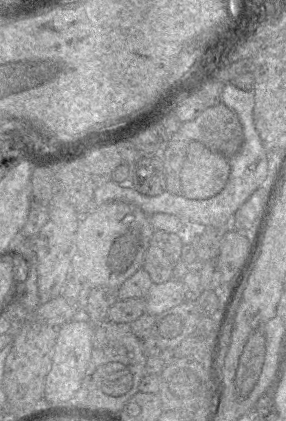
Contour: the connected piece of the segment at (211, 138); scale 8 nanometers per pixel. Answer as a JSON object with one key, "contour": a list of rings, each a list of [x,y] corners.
{"contour":[[[222,102],[207,107],[193,120],[183,122],[177,132],[167,141],[165,150],[161,154],[166,177],[166,191],[172,194],[182,194],[180,171],[190,142],[198,141],[207,148],[219,152],[230,158],[236,154],[244,143],[244,133],[237,114]]]}

